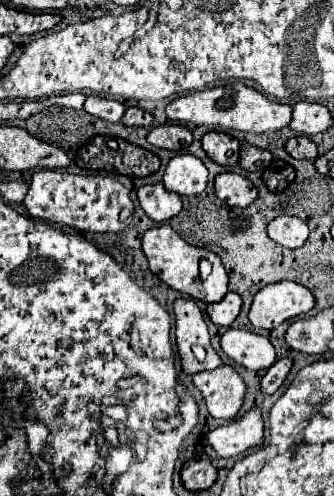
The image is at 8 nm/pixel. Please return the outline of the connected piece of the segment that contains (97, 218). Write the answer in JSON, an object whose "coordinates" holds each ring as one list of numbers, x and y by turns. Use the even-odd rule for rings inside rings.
{"coordinates":[[42,169,31,177,29,191,23,199,29,215,33,219,55,221,77,231,91,233,117,233,123,231,133,217,133,201,129,191,121,185,115,176,71,175,66,171]]}

